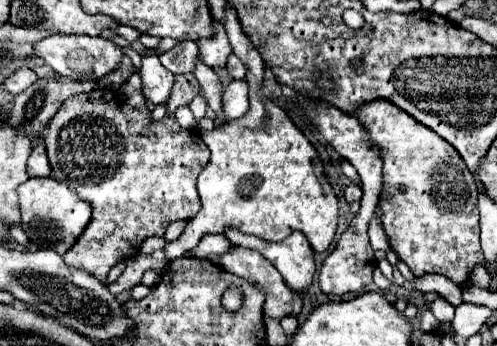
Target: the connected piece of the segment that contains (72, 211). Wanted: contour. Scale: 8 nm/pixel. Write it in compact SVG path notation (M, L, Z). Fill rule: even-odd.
M30 178L18 188L22 230L28 234L32 248L52 248L56 254L64 254L86 228L92 208L88 202L80 200L74 192L68 192L64 182L52 178Z

